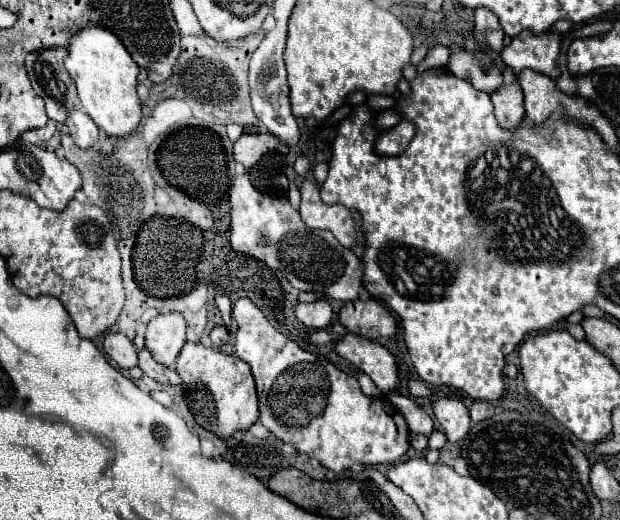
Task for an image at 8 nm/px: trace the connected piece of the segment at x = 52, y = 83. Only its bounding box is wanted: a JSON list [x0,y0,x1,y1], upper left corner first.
[26,47,78,123]

